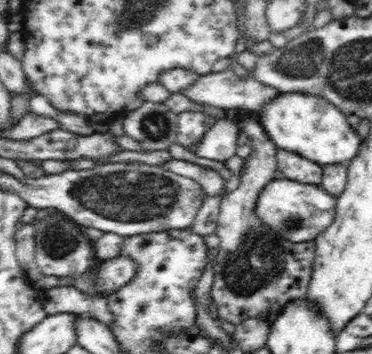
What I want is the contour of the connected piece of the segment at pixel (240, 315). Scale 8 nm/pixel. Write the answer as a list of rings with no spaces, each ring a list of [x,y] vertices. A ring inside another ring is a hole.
[[[254,113],[243,121],[243,131],[251,141],[251,154],[244,160],[243,172],[240,174],[240,183],[235,190],[222,196],[217,226],[214,233],[220,238],[220,245],[214,254],[214,259],[209,264],[213,269],[213,284],[210,296],[218,308],[218,316],[225,322],[239,324],[249,317],[257,317],[272,323],[279,311],[293,299],[305,297],[313,272],[315,262],[315,241],[305,242],[287,241],[281,239],[277,231],[267,227],[257,215],[257,196],[259,192],[271,182],[278,170],[275,143],[265,132],[261,121]]]

